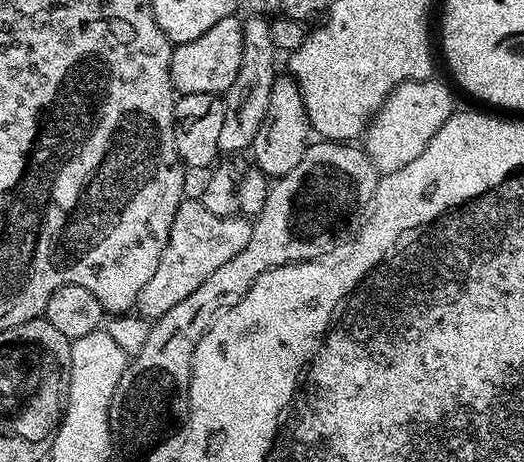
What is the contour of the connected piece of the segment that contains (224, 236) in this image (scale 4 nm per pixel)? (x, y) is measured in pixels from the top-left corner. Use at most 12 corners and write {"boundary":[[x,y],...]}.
{"boundary":[[184,200],[157,272],[147,320],[169,312],[249,244],[246,217]]}

